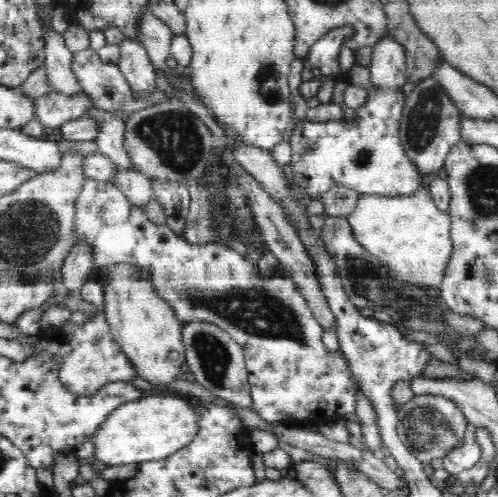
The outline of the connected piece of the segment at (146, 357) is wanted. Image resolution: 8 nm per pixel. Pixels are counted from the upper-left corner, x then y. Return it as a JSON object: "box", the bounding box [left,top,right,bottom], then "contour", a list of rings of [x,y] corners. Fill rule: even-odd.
{"box":[103,266,185,384],"contour":[[[116,266],[110,270],[110,282],[103,285],[103,315],[109,322],[114,340],[120,345],[138,377],[152,380],[152,384],[170,384],[180,374],[184,364],[185,346],[180,322],[177,322],[172,307],[157,298],[149,280],[132,266]]]}

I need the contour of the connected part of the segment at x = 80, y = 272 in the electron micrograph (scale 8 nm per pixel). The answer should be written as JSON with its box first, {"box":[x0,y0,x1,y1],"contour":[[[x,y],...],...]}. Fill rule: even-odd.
{"box":[61,242,92,292],"contour":[[[83,242],[70,249],[70,254],[62,262],[61,270],[61,282],[69,292],[79,291],[79,286],[92,277],[92,262],[89,250]]]}

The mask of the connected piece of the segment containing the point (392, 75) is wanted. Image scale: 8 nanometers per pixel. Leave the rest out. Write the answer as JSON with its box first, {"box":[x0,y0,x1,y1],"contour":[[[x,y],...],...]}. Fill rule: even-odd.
{"box":[369,36,408,88],"contour":[[[390,36],[383,37],[373,45],[369,69],[372,85],[401,88],[408,78],[404,47]]]}

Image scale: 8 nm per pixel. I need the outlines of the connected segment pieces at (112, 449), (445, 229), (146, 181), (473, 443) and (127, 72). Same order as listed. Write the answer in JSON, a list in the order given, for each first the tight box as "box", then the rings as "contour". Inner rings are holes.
[{"box":[92,394,198,466],"contour":[[[179,394],[144,395],[139,400],[122,404],[108,414],[92,438],[96,458],[116,466],[157,461],[188,445],[197,436],[198,425],[188,397]]]},{"box":[347,189,454,292],"contour":[[[424,189],[406,196],[365,195],[360,194],[356,208],[347,216],[355,239],[378,260],[386,266],[390,266],[392,280],[400,282],[420,282],[421,288],[434,288],[438,292],[438,286],[442,286],[446,276],[447,262],[450,255],[454,254],[454,244],[451,241],[451,215],[448,211],[440,209],[432,200],[431,193]]]},{"box":[114,167,153,208],"contour":[[[117,167],[114,182],[127,195],[132,204],[144,208],[152,200],[153,184],[151,180],[136,170],[130,171]]]},{"box":[414,424,482,478],"contour":[[[468,424],[462,445],[458,445],[450,451],[445,451],[442,448],[436,449],[436,452],[430,450],[414,451],[414,457],[418,461],[423,462],[426,466],[429,465],[434,458],[443,458],[444,470],[447,470],[452,478],[466,469],[474,468],[480,460],[482,449],[476,439],[477,427]]]},{"box":[117,38,156,95],"contour":[[[125,38],[120,44],[120,60],[117,65],[123,72],[131,90],[143,95],[151,93],[156,86],[156,72],[147,50],[138,40]]]}]

